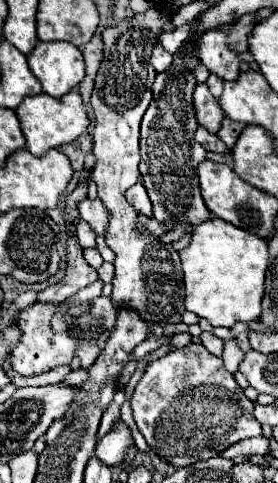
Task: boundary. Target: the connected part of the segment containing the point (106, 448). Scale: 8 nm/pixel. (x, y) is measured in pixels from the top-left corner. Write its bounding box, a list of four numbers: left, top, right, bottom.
[95,420,133,466]

